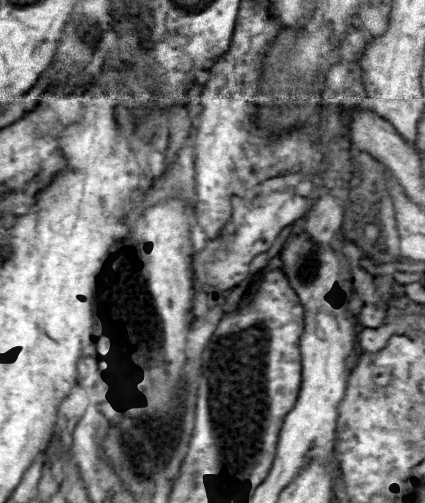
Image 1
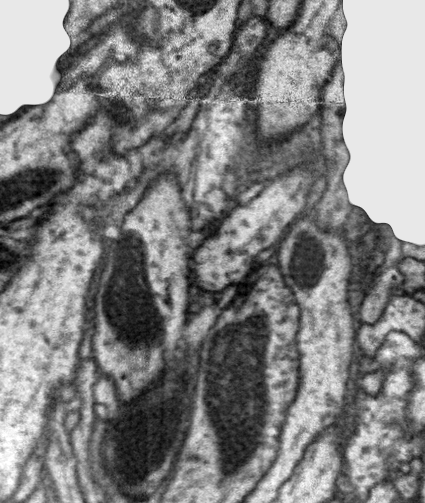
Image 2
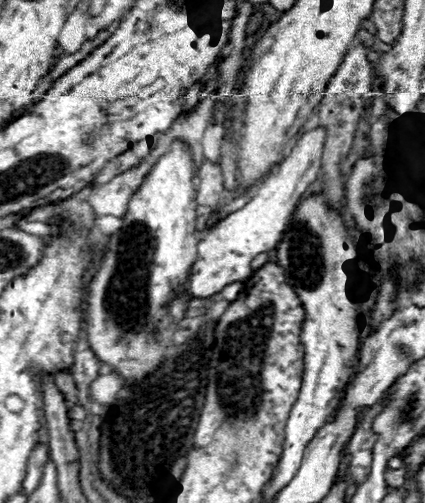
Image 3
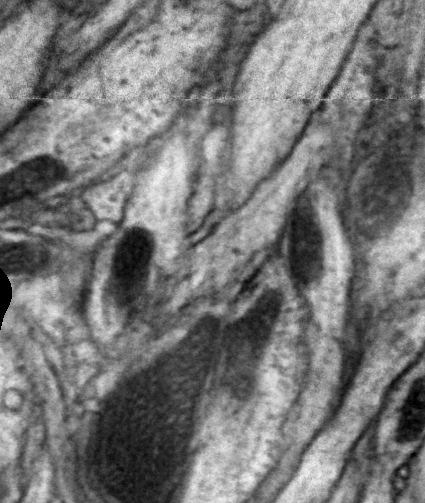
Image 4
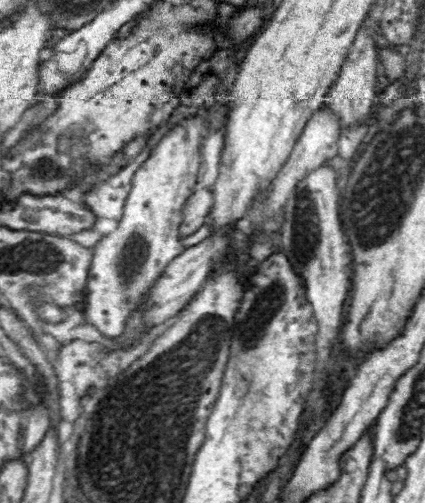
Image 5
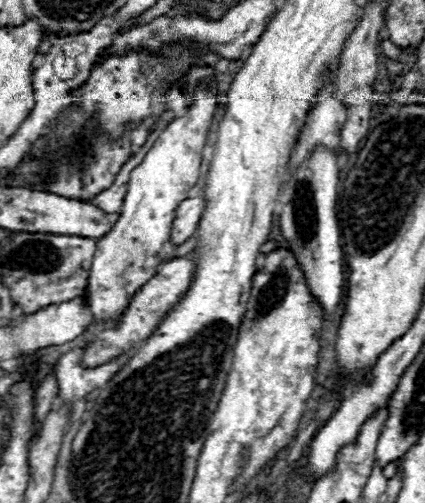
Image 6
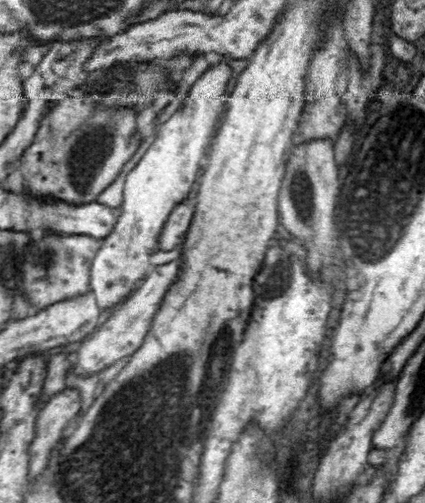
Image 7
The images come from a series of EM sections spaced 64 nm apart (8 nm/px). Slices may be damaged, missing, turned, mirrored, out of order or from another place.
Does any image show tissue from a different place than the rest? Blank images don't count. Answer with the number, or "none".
none

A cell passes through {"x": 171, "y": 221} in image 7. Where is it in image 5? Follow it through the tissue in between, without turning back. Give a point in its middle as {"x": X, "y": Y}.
{"x": 195, "y": 214}

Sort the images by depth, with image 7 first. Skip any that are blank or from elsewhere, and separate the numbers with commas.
7, 6, 5, 4, 3, 2, 1

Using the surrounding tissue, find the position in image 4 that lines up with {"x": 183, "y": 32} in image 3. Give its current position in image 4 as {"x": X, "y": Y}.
{"x": 186, "y": 32}

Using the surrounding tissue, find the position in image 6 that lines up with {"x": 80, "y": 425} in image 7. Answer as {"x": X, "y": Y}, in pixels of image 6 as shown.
{"x": 82, "y": 426}

